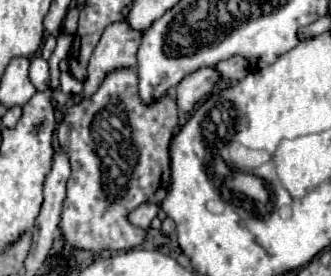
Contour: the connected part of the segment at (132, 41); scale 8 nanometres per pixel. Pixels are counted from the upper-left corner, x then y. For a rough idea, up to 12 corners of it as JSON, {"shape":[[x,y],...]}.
{"shape":[[110,24],[88,62],[80,98],[106,74],[136,66],[142,34]]}

